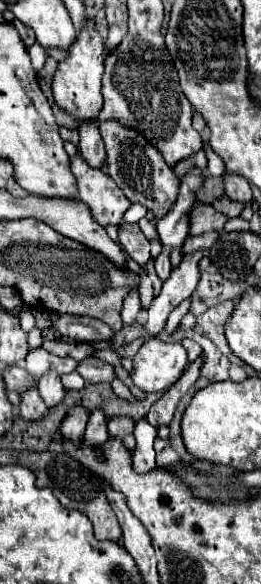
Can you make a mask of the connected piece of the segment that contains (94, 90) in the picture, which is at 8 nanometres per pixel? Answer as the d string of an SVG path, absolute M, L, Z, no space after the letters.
M87 21L79 31L73 45L67 49L69 57L59 61L59 67L53 75L53 97L61 109L73 115L77 121L97 121L99 109L103 105L101 99L101 75L105 61L105 43L95 29L93 21Z

